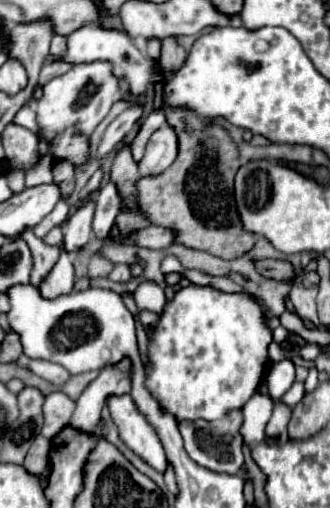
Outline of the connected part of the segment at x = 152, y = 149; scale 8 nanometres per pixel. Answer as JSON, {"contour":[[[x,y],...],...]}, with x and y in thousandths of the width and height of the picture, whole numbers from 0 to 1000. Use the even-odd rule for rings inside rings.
{"contour":[[[485,250],[479,258],[461,262],[448,285],[442,285],[442,301],[436,313],[418,321],[424,329],[424,344],[430,348],[467,348],[485,344],[491,337],[503,337],[539,301],[539,274],[521,250]]]}

